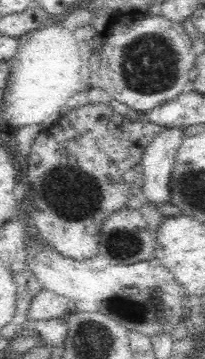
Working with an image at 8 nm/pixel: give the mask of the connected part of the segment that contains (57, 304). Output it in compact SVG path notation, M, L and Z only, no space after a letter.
M40 290L31 302L27 320L47 321L65 317L75 304L63 295L50 290Z

